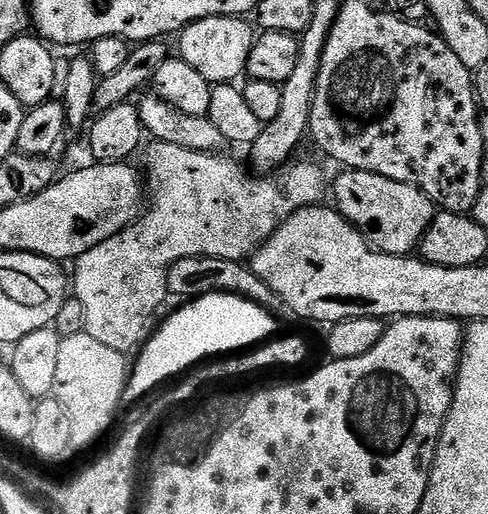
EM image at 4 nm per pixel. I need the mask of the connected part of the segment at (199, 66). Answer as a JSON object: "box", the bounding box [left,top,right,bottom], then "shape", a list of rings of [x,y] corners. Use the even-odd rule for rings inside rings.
{"box":[178,17,258,85],"shape":[[[207,17],[198,19],[190,23],[185,29],[180,30],[178,40],[180,49],[178,55],[202,79],[206,79],[212,85],[226,85],[239,82],[239,77],[245,76],[250,59],[252,44],[256,42],[258,33],[254,28],[253,22],[242,17]]]}

